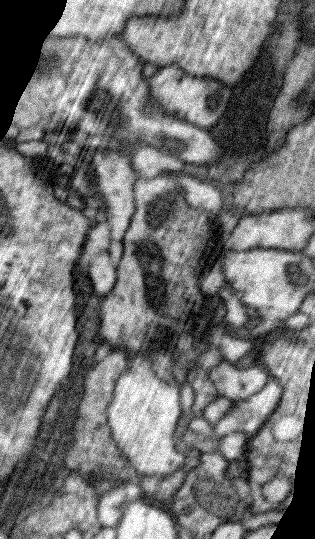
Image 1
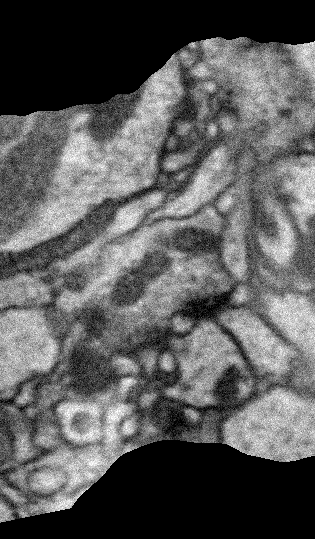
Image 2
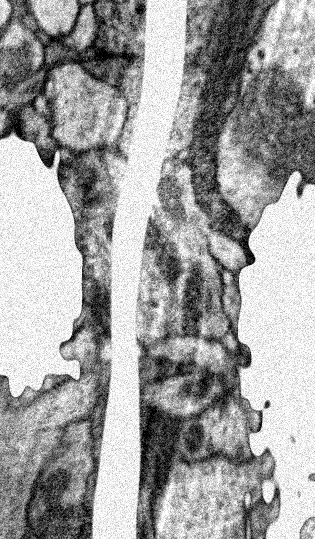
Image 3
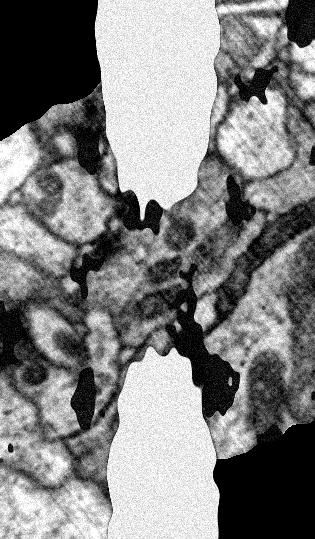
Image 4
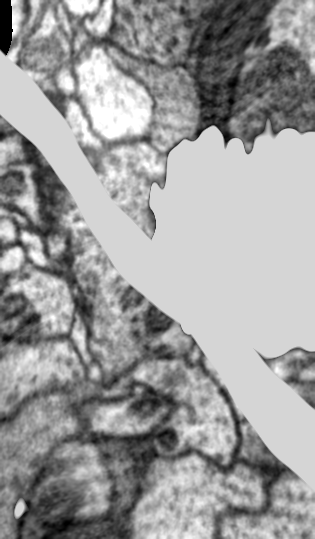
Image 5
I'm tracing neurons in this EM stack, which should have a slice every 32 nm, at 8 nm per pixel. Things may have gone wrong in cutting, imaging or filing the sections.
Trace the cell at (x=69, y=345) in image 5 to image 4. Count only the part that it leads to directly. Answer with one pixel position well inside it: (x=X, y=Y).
(x=15, y=231)

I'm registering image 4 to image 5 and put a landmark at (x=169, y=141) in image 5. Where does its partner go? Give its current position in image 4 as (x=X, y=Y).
(x=261, y=197)

